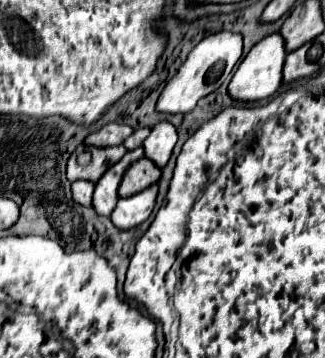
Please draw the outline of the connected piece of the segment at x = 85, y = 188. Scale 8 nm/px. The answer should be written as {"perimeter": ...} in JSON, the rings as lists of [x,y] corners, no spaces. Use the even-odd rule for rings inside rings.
{"perimeter":[[[74,181],[72,183],[72,193],[74,193],[74,201],[90,207],[92,205],[92,193],[94,193],[94,183],[92,181]]]}

